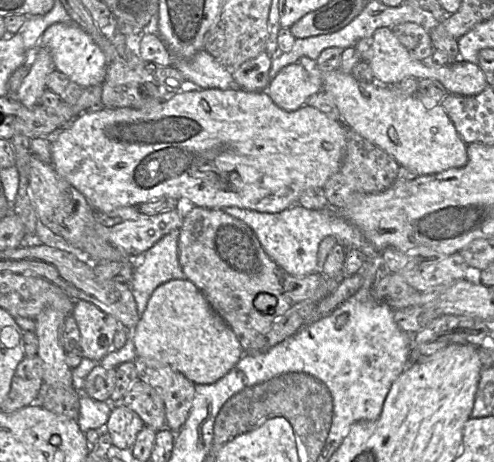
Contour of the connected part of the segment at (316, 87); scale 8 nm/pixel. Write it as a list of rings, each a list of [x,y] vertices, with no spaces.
[[[297,62],[282,68],[264,91],[278,107],[295,111],[306,105],[308,99],[321,89],[321,79],[310,75]]]

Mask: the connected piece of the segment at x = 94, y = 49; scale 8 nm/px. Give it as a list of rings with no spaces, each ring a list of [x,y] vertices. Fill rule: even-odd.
[[[65,23],[52,24],[42,34],[39,47],[50,52],[56,70],[64,73],[81,87],[99,85],[104,81],[110,60],[107,60],[104,52],[81,27]]]

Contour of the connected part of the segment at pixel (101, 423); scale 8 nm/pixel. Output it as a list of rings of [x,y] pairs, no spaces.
[[[74,382],[74,387],[80,396],[78,423],[82,432],[86,433],[90,429],[105,428],[113,409],[112,405],[116,405],[116,403],[110,397],[106,401],[91,398],[83,389],[84,382]]]

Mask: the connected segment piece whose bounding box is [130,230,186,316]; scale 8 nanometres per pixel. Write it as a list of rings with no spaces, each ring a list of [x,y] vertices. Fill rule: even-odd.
[[[179,230],[169,232],[161,238],[154,246],[148,249],[141,257],[130,257],[135,262],[135,269],[130,281],[130,288],[137,304],[137,310],[141,316],[148,304],[154,290],[170,280],[186,279],[179,263],[178,255]]]

